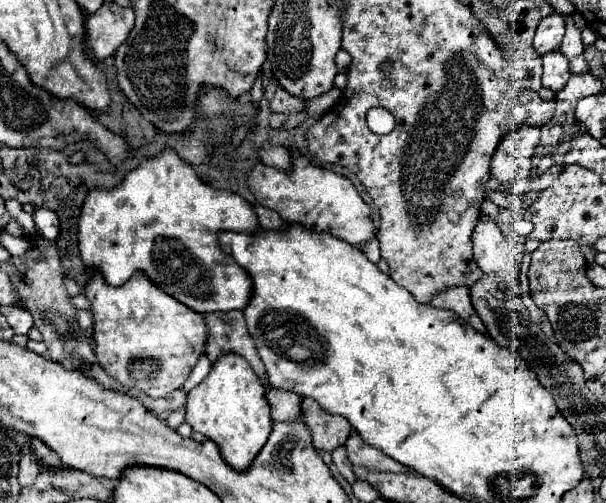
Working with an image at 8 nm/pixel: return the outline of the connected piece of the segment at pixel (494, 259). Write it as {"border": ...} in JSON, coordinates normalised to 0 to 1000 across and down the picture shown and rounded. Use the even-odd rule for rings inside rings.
{"border":[[[794,429],[784,449],[781,505],[784,521],[800,545],[823,545],[853,525],[843,485],[807,429]]]}

